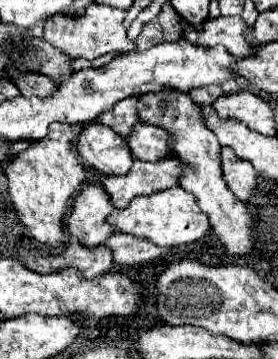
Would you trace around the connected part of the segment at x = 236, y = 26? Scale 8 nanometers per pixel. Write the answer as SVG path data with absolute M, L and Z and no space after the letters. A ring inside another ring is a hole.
M217 17L209 19L203 27L203 31L195 31L193 27L187 27L185 21L181 21L183 33L191 43L199 45L225 45L227 51L235 59L251 57L257 53L257 45L245 41L245 33L251 29L241 17Z

